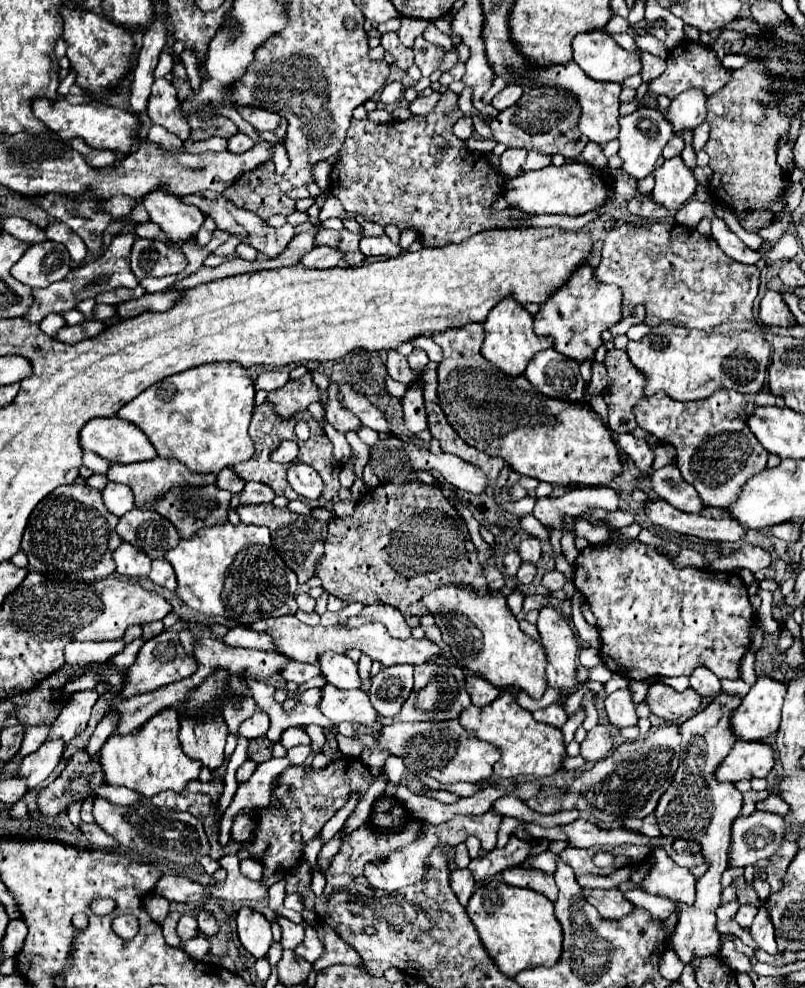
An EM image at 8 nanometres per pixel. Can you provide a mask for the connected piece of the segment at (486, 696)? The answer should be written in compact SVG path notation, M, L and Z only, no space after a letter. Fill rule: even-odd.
M474 675L466 677L466 691L472 697L472 703L478 707L492 703L500 695L500 691L492 683L486 683L486 679Z

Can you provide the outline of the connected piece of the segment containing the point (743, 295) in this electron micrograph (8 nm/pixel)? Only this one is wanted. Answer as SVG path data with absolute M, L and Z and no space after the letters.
M656 221L640 227L626 223L612 229L604 241L602 261L594 269L594 277L602 283L614 283L622 289L624 315L630 315L630 311L634 311L638 305L644 305L646 307L644 323L650 327L656 327L660 323L672 323L680 327L694 327L718 333L726 331L758 333L762 329L758 327L752 311L752 303L758 295L760 271L754 265L742 265L734 263L732 259L726 259L726 255L722 255L720 247L714 243L712 237L700 235L696 229L682 227L678 223Z

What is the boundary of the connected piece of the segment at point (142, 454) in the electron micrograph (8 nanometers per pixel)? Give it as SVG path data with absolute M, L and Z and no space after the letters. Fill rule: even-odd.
M120 417L90 419L80 431L80 447L110 463L138 463L156 457L148 437Z

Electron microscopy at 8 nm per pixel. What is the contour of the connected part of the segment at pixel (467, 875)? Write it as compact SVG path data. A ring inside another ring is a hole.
M454 869L452 871L450 885L452 885L452 891L456 893L458 901L466 907L468 905L468 899L474 893L474 887L476 887L476 881L474 881L472 871L470 869Z

